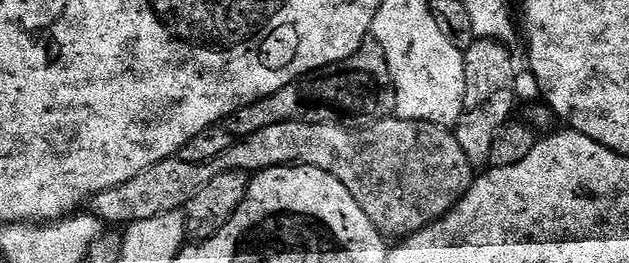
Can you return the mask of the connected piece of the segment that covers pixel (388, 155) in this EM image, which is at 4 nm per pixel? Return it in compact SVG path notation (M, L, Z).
M395 115L384 121L376 121L363 127L345 127L339 123L323 125L322 123L274 123L263 131L254 131L254 135L241 137L226 151L226 155L218 155L218 159L206 163L186 163L180 156L168 157L162 163L134 175L126 183L118 187L110 187L102 191L90 202L91 216L100 218L108 227L127 227L142 219L154 219L154 215L181 212L210 179L218 179L218 175L226 175L230 171L255 175L283 165L305 165L318 167L318 171L326 171L326 175L334 175L350 195L354 195L354 203L366 211L366 219L374 223L374 227L385 239L403 239L433 225L438 219L446 216L456 204L470 191L474 180L474 167L470 159L466 159L466 151L462 151L462 143L458 143L455 132L451 128L426 123L425 121L407 121Z

